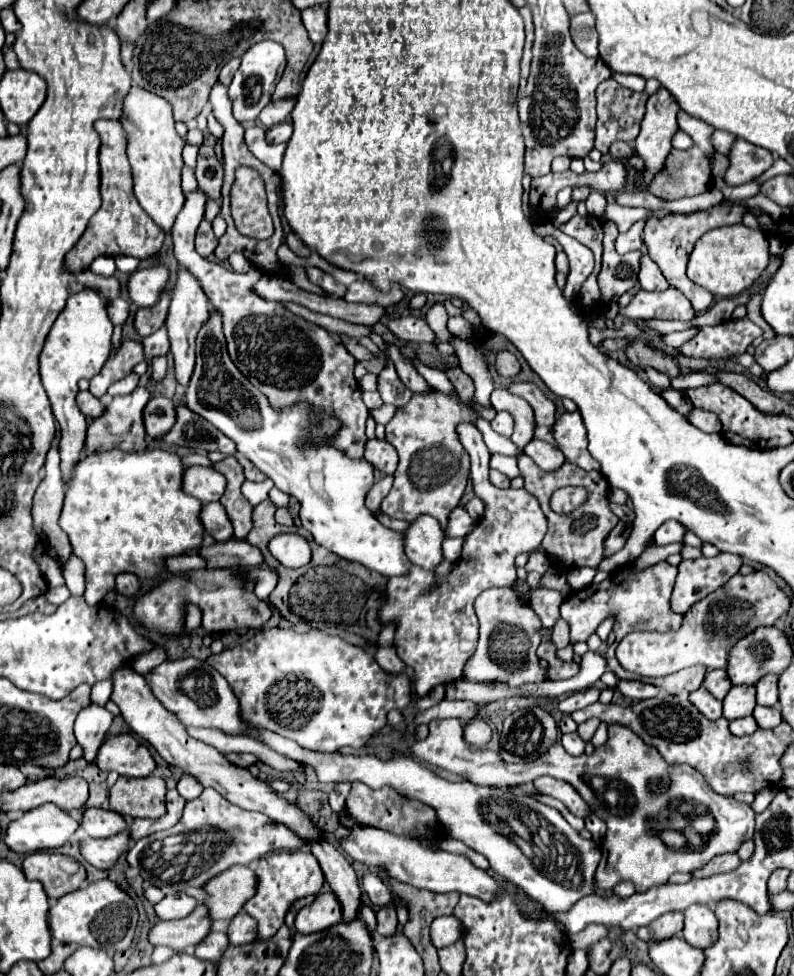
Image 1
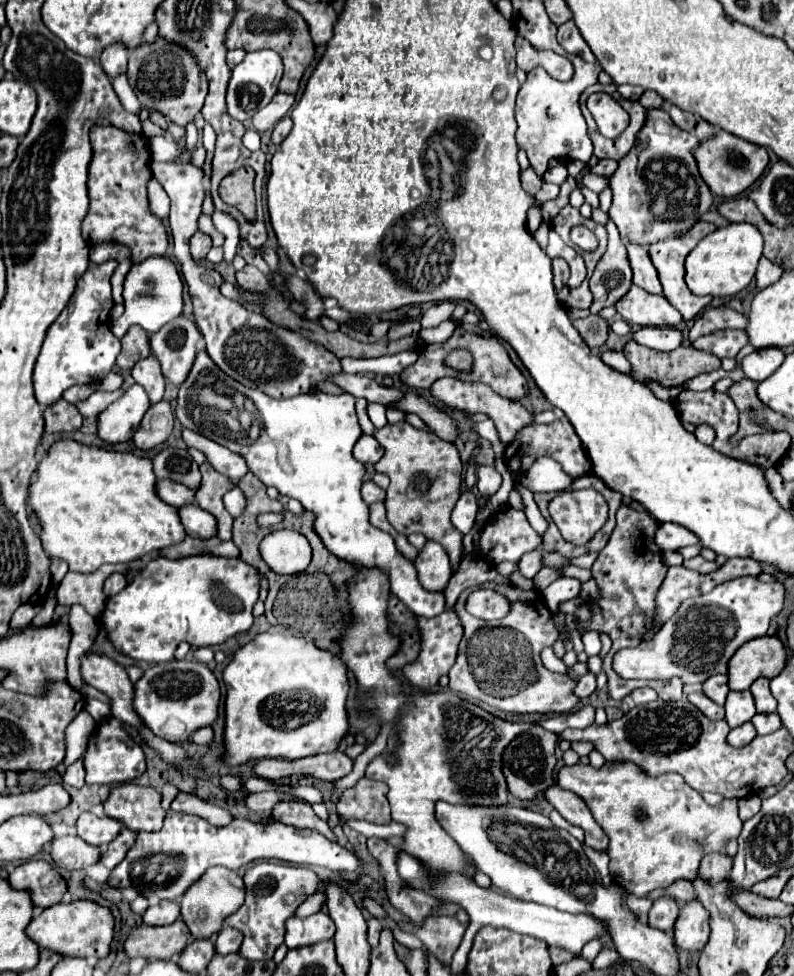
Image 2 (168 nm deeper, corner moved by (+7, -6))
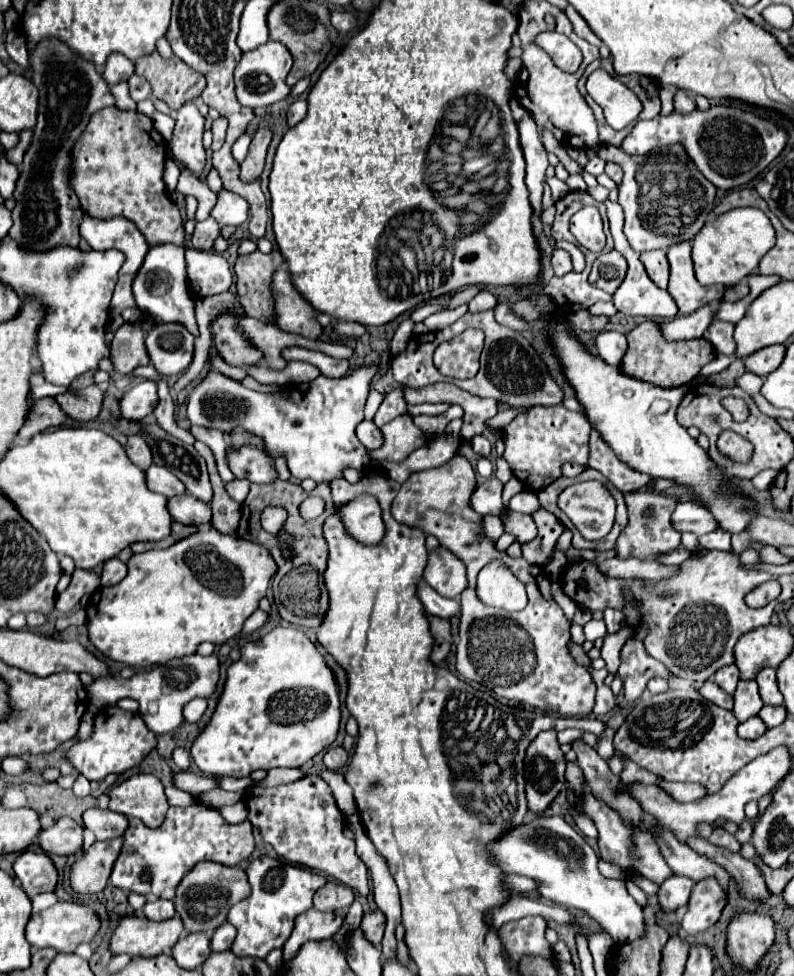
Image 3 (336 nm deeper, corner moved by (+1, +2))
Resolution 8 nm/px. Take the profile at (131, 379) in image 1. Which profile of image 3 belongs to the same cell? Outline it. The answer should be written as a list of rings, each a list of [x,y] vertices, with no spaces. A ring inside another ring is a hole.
[[[93,384],[85,390],[79,390],[77,394],[59,394],[57,402],[63,406],[65,412],[71,412],[71,418],[75,420],[93,420],[101,412],[103,404],[103,392]]]

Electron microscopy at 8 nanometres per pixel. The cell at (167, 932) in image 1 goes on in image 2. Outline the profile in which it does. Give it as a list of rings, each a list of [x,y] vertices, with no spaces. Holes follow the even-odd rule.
[[[183,920],[169,926],[137,926],[129,932],[123,950],[129,958],[143,956],[147,960],[171,960],[181,954],[189,938],[189,928]]]

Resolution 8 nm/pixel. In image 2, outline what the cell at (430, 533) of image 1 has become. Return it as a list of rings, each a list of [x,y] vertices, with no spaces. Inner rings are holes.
[[[427,542],[425,548],[415,558],[415,568],[419,574],[419,582],[429,592],[443,592],[453,576],[449,566],[449,556],[437,542]]]

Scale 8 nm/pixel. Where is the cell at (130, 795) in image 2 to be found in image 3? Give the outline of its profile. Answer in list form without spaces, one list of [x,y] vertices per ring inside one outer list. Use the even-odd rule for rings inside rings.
[[[135,774],[115,784],[109,798],[109,810],[125,814],[127,818],[139,818],[149,828],[163,824],[169,810],[163,784],[153,774]]]

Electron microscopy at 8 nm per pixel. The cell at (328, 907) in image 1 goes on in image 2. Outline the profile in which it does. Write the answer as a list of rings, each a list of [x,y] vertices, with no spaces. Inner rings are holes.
[[[317,912],[309,918],[289,918],[285,944],[287,948],[297,948],[305,944],[317,944],[321,940],[331,940],[335,934],[335,924],[325,912]]]

